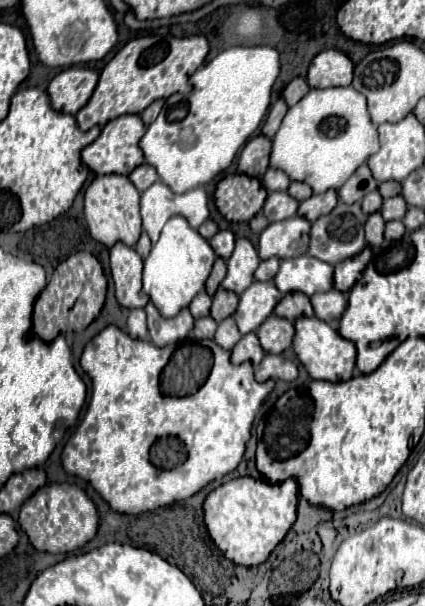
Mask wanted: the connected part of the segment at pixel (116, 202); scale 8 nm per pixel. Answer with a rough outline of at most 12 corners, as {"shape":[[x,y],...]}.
{"shape":[[97,176],[85,192],[91,236],[135,246],[139,190],[127,176]]}

